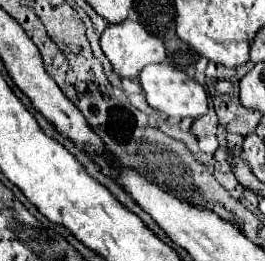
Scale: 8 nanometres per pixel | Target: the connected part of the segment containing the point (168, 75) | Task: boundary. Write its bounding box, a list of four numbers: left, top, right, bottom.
[140,63,208,119]

